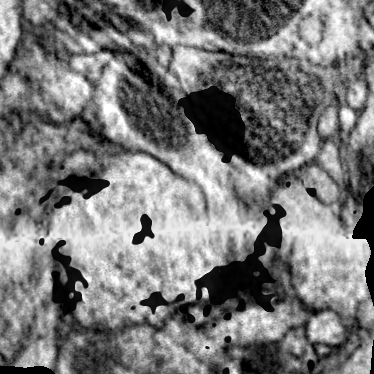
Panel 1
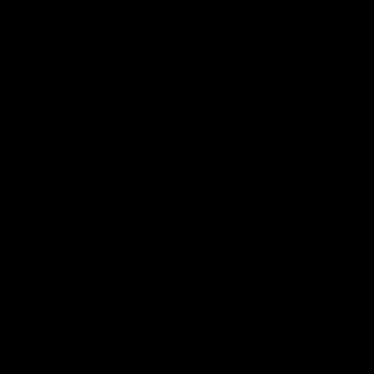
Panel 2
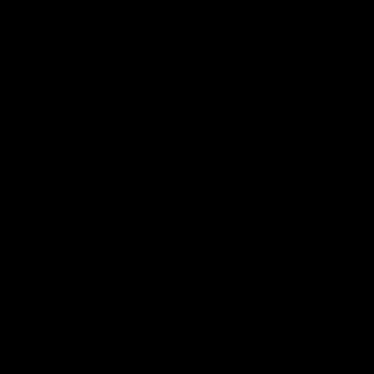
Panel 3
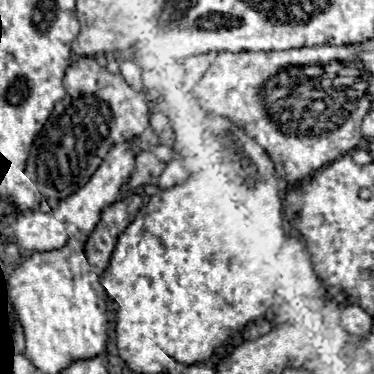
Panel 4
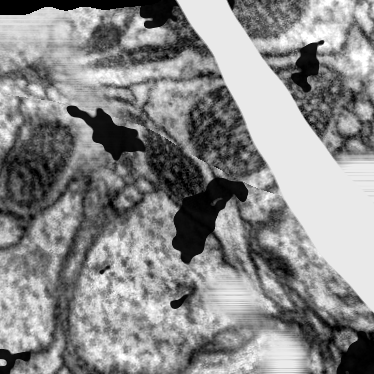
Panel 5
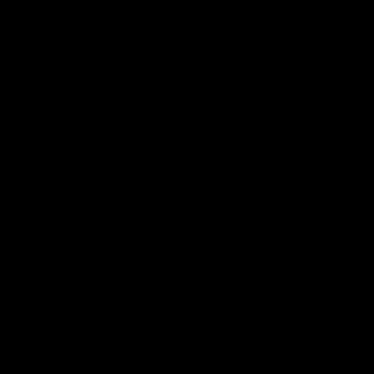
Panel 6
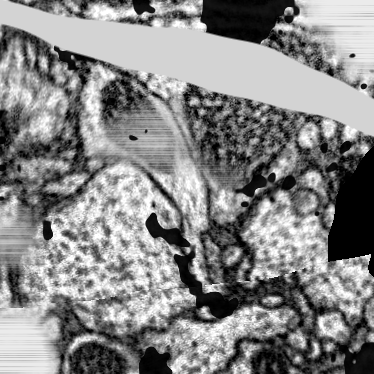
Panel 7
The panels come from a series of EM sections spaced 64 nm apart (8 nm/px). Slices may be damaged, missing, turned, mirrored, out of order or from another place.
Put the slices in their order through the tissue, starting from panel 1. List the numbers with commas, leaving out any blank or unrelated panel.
1, 7, 5, 4

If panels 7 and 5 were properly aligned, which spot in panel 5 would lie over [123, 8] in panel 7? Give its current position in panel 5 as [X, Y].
[101, 72]

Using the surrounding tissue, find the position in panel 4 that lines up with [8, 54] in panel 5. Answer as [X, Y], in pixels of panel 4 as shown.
[96, 31]

